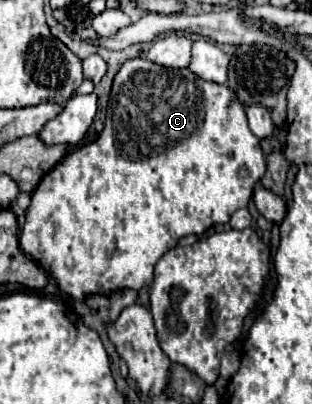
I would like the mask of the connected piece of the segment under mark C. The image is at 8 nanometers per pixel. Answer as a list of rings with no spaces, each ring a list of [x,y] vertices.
[[[130,59],[120,67],[120,71],[114,77],[114,85],[112,85],[108,109],[106,109],[104,131],[100,133],[98,141],[82,149],[78,147],[70,151],[68,157],[64,157],[64,161],[60,161],[60,165],[56,165],[56,169],[52,169],[52,173],[48,173],[40,181],[38,189],[34,191],[32,205],[26,211],[26,225],[22,227],[22,233],[20,233],[20,247],[42,269],[46,269],[58,281],[60,289],[66,291],[74,301],[82,301],[84,297],[94,293],[110,293],[116,289],[140,289],[152,283],[156,261],[166,251],[176,247],[182,237],[190,233],[202,235],[212,225],[228,223],[230,215],[236,209],[246,207],[252,197],[252,189],[262,179],[264,171],[266,171],[266,163],[264,163],[264,153],[260,149],[260,139],[250,131],[244,107],[228,85],[202,81],[190,69],[170,69],[170,67],[156,65],[148,59]]]

